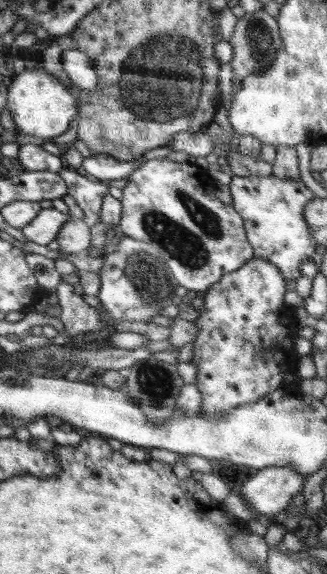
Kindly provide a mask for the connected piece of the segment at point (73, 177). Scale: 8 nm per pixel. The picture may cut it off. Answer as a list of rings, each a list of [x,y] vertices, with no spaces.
[[[67,167],[60,169],[58,173],[65,180],[67,194],[75,198],[78,206],[83,210],[82,220],[89,227],[96,224],[104,197],[109,194],[108,182],[90,181],[77,170]]]

